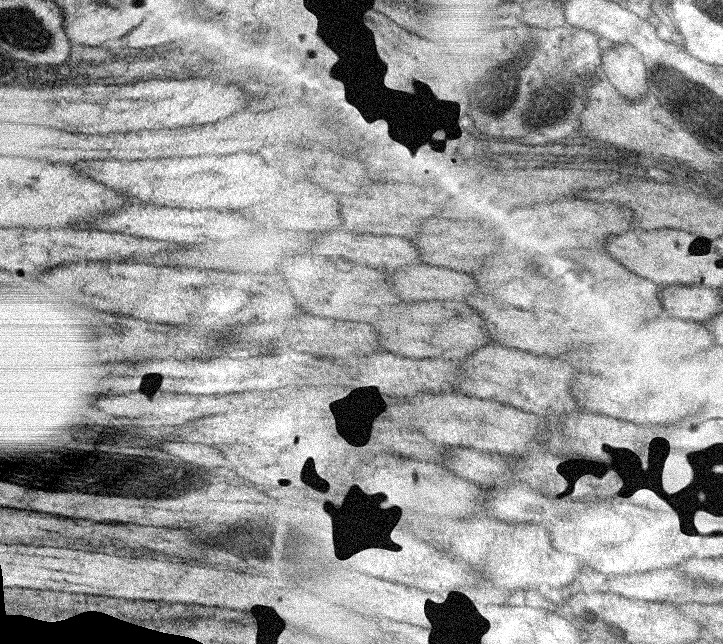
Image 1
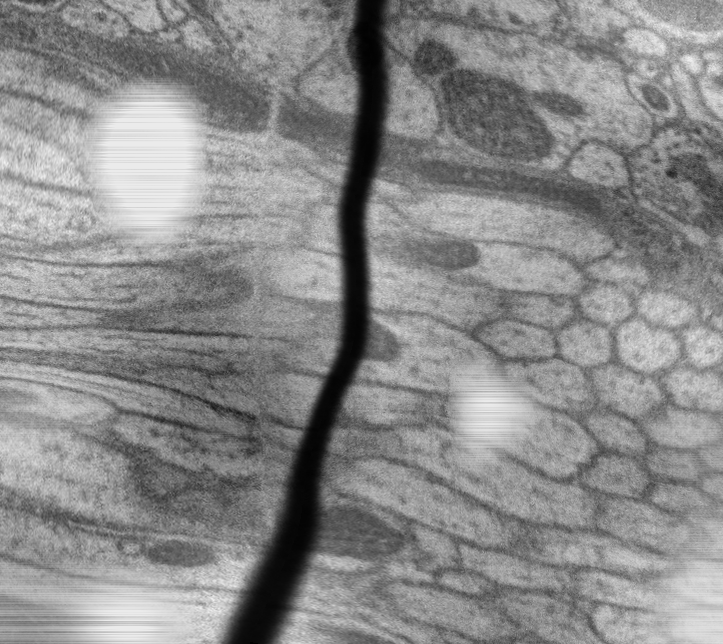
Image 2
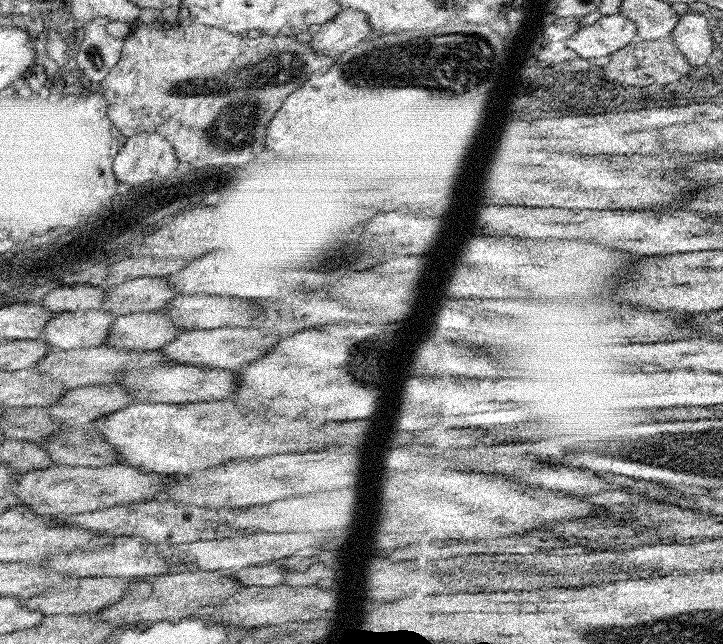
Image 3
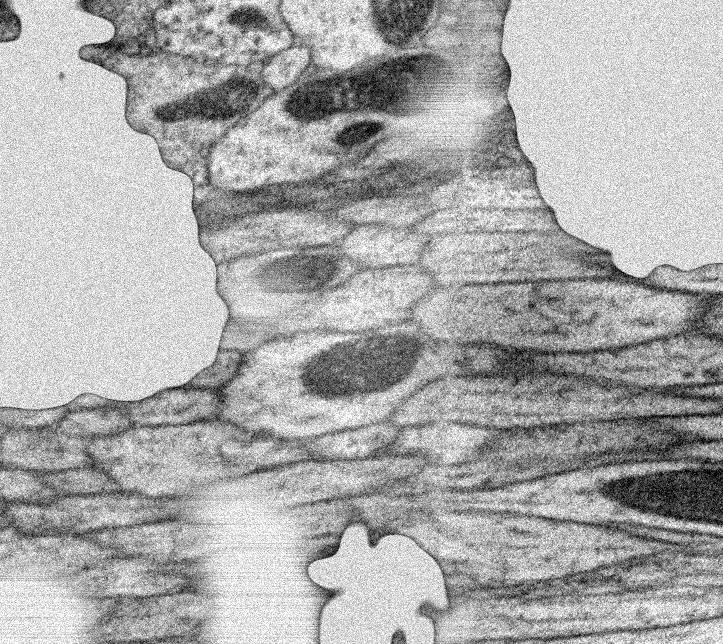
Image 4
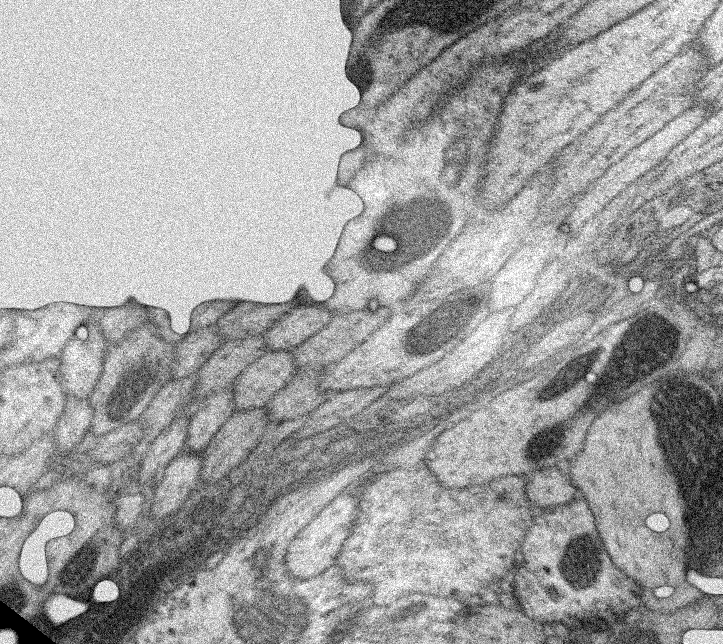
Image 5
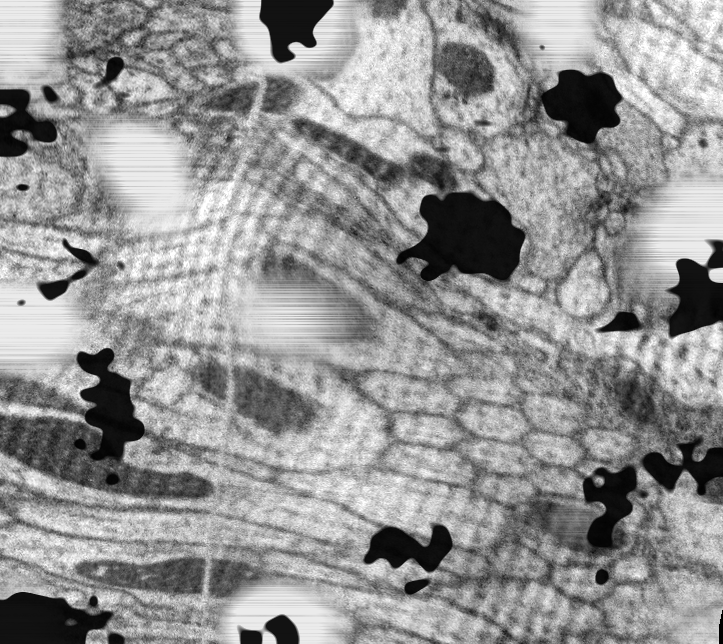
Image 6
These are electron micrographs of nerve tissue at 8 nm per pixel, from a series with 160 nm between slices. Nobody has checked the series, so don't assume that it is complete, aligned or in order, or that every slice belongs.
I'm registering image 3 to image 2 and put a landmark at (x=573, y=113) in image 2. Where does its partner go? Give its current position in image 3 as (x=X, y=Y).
(x=161, y=95)

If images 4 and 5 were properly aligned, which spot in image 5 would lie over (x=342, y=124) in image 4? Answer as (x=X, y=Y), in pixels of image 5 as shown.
(x=558, y=398)

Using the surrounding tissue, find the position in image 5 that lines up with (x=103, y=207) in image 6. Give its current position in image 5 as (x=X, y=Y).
(x=679, y=161)

